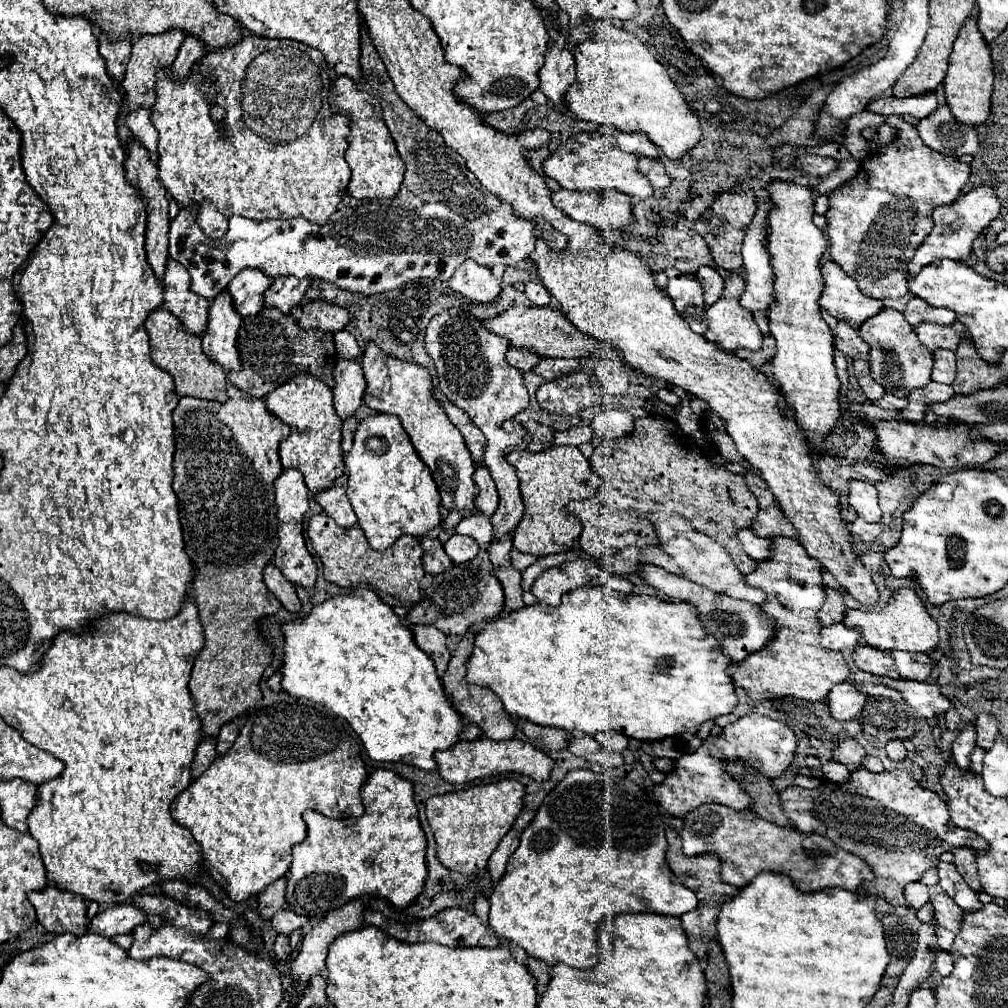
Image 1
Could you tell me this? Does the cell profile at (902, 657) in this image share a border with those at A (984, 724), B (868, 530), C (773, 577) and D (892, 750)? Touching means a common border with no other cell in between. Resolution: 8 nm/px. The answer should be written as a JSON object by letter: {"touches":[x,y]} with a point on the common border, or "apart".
{"A":"apart","B":"apart","C":"apart","D":"apart"}

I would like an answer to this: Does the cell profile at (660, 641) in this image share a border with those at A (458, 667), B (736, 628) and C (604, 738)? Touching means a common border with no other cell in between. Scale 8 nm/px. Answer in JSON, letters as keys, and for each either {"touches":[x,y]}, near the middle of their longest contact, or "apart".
{"A":{"touches":[485,686]},"B":{"touches":[703,626]},"C":{"touches":[611,730]}}

